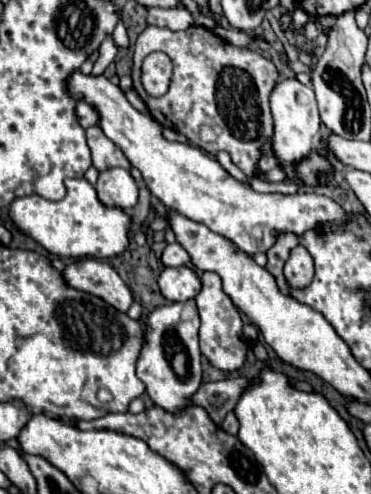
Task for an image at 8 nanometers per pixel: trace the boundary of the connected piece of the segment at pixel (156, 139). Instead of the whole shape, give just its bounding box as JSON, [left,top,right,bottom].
[70,72,348,254]

